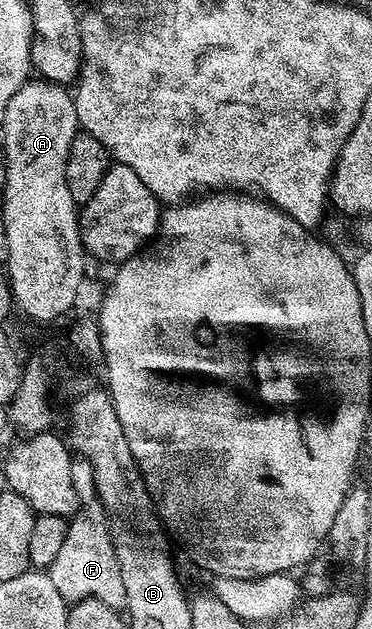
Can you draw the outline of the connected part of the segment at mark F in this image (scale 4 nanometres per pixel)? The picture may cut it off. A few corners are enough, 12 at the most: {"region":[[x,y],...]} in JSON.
{"region":[[90,465],[49,567],[67,603],[125,606],[124,579]]}

